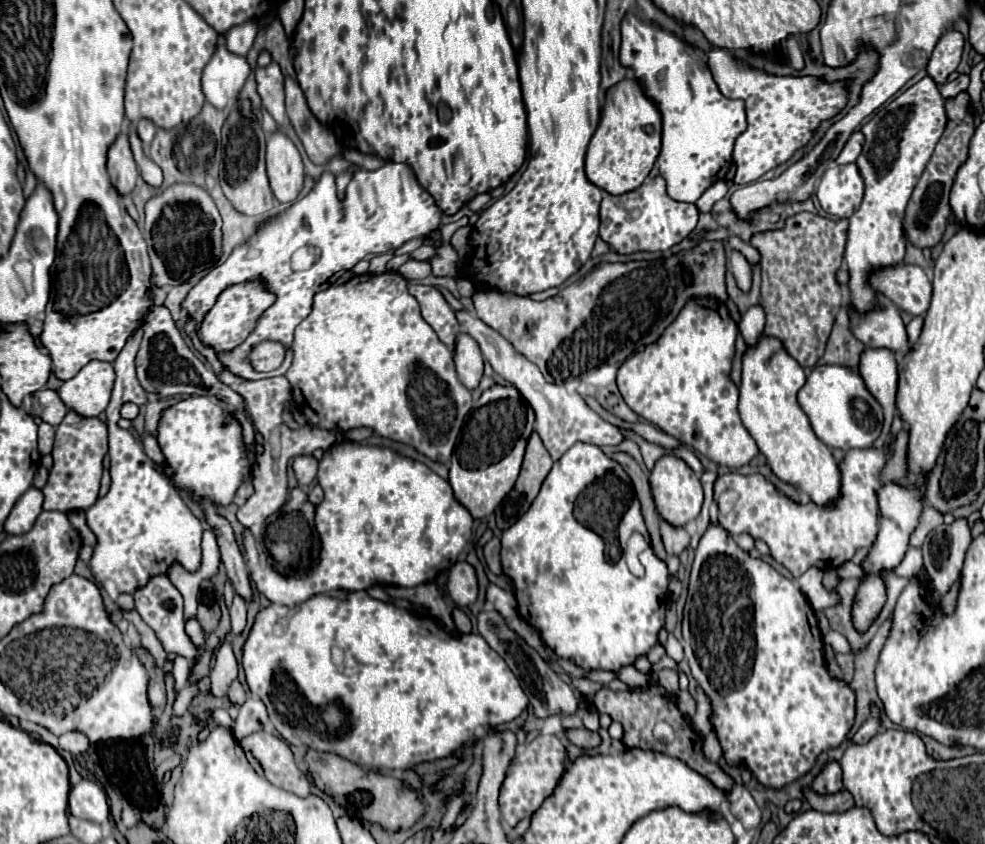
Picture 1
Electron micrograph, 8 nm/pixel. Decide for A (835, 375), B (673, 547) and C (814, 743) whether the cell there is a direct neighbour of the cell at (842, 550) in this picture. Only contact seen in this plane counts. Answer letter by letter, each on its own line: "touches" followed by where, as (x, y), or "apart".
A: touches (858, 448)
B: apart
C: touches (725, 528)

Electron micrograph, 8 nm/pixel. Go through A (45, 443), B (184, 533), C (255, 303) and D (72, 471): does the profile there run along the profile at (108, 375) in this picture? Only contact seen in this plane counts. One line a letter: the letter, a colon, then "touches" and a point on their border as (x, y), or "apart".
A: apart
B: touches (112, 387)
C: apart
D: touches (82, 415)

